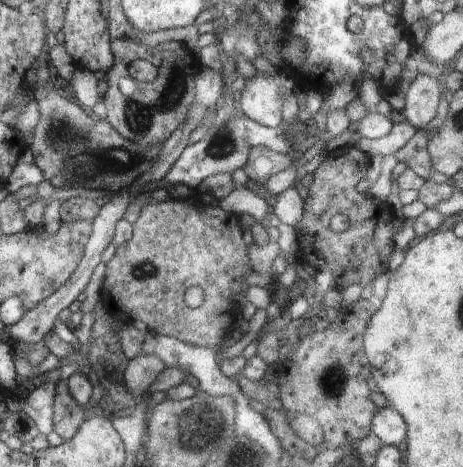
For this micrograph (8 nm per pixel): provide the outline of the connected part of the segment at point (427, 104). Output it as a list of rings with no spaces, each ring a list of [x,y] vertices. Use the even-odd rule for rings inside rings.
[[[418,74],[405,94],[405,108],[402,112],[407,122],[416,128],[422,128],[436,116],[440,104],[440,84],[432,76]]]

